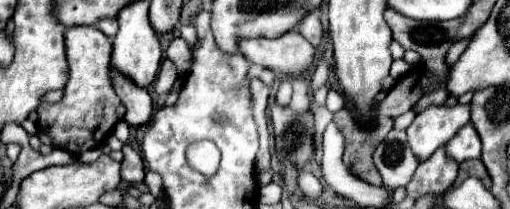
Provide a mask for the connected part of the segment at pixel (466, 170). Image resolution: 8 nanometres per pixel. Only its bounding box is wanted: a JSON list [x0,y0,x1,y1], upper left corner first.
[453,160,491,188]

